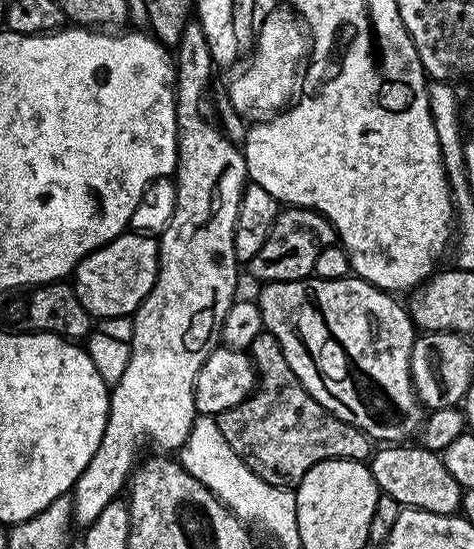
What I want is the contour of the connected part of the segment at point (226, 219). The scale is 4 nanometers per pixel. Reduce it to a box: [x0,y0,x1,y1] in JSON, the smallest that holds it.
[71,21,249,529]

